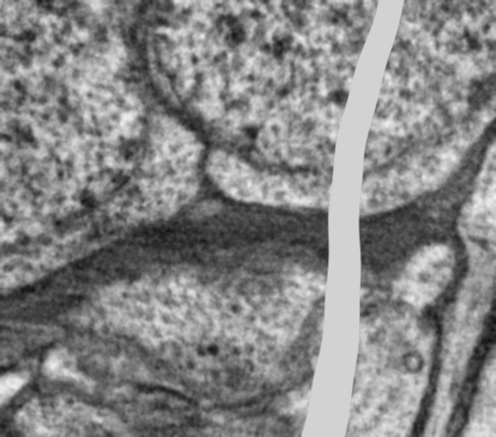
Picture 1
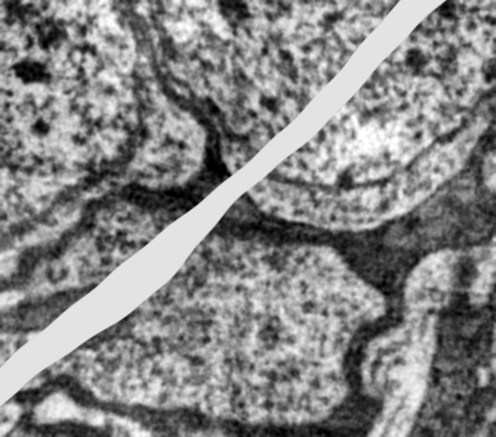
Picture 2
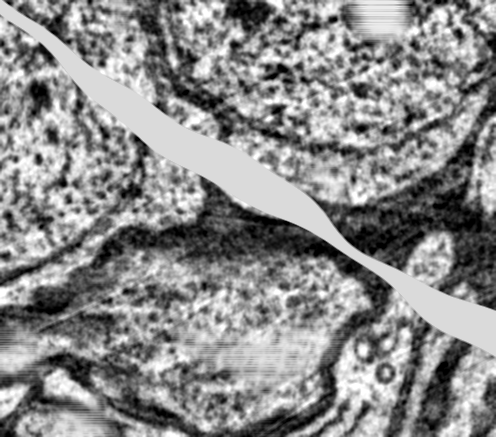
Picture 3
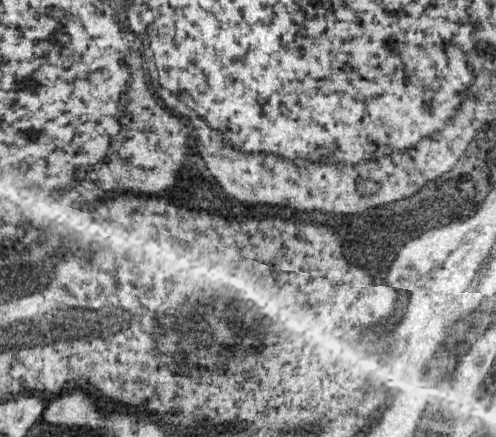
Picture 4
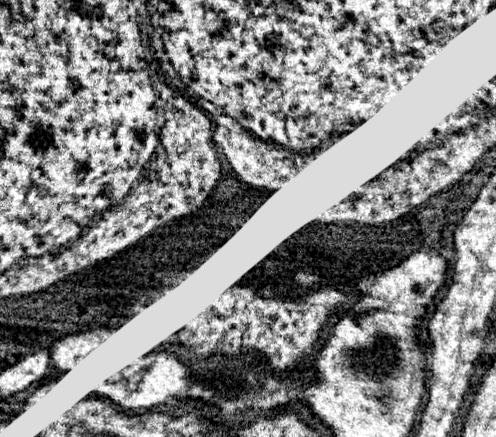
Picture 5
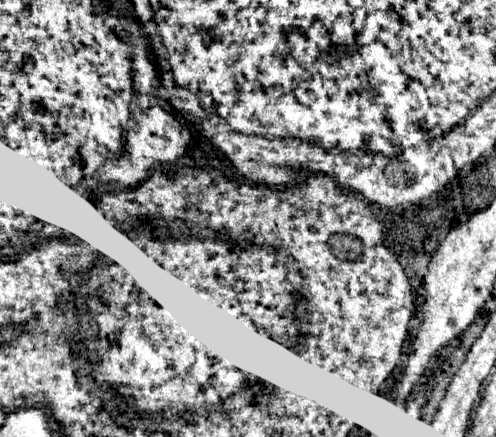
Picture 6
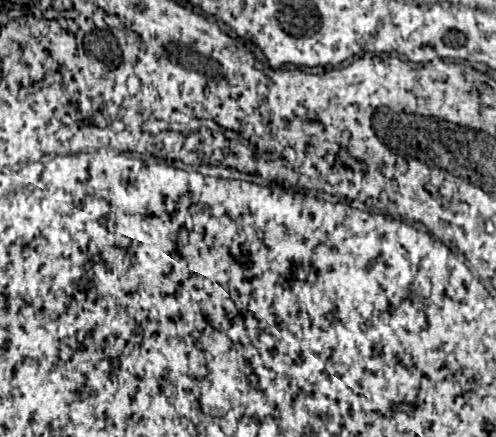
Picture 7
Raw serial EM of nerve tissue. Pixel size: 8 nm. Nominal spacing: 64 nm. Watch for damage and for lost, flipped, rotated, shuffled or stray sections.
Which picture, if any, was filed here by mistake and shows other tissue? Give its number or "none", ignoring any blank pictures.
7

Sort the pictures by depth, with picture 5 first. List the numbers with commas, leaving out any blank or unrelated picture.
5, 1, 3, 2, 4, 6

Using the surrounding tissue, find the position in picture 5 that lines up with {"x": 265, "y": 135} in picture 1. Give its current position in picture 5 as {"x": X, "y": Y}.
{"x": 263, "y": 120}

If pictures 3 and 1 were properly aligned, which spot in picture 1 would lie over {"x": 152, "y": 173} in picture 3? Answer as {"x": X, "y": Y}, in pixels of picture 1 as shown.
{"x": 145, "y": 162}

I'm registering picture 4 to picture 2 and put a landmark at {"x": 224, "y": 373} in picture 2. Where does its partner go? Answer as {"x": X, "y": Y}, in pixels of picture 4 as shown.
{"x": 236, "y": 368}

